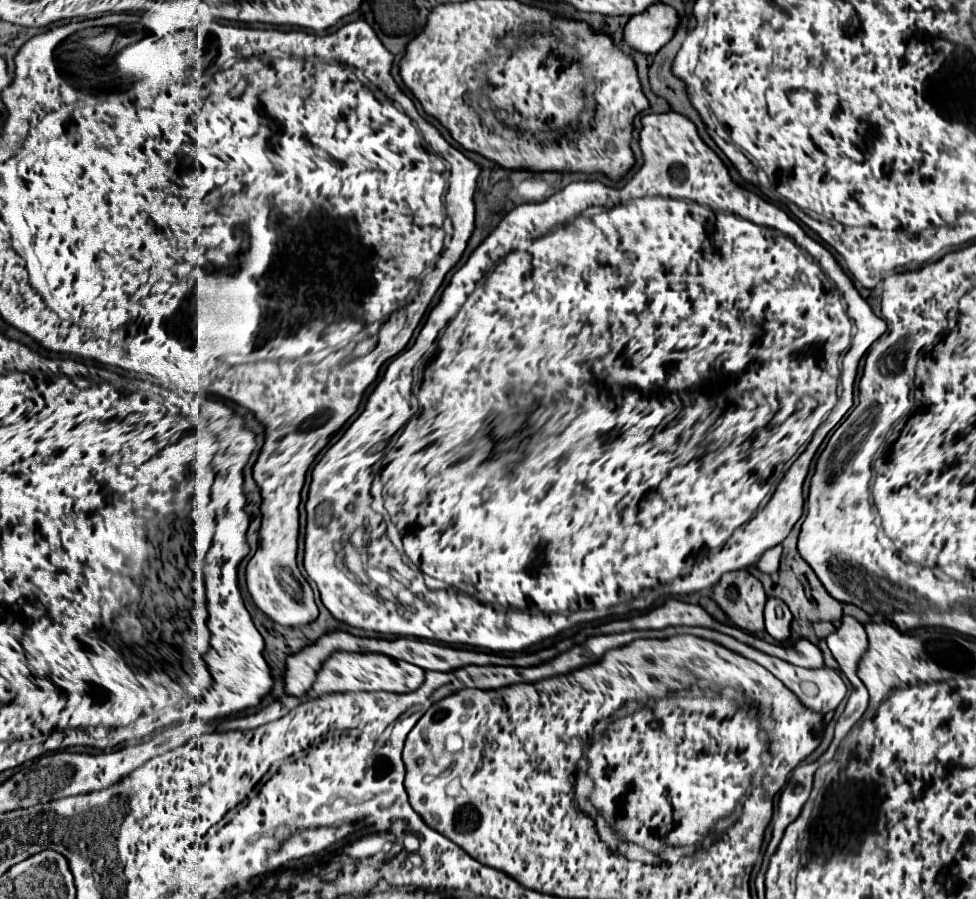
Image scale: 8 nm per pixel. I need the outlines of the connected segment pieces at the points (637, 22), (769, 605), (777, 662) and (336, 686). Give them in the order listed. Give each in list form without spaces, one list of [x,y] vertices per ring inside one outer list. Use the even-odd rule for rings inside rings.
[[[653,3],[643,13],[637,13],[625,25],[625,41],[641,53],[655,55],[671,41],[679,27],[679,15],[671,5]]]
[[[769,597],[764,607],[765,630],[777,641],[785,641],[791,629],[791,611],[789,607],[775,597]]]
[[[753,647],[753,661],[757,661],[759,665],[763,665],[767,671],[771,671],[777,679],[781,679],[807,707],[811,709],[817,709],[821,713],[827,713],[827,711],[833,711],[841,701],[843,697],[847,695],[847,687],[843,683],[843,679],[839,677],[839,673],[835,673],[833,669],[829,667],[821,667],[821,669],[803,669],[803,667],[797,667],[797,665],[791,665],[787,661],[781,661],[779,657],[773,657],[773,655],[767,655],[759,649]]]
[[[335,651],[319,669],[313,687],[305,693],[305,701],[315,699],[323,693],[343,693],[343,691],[395,691],[407,693],[421,687],[425,681],[425,671],[417,665],[391,659],[381,653],[349,653]]]

